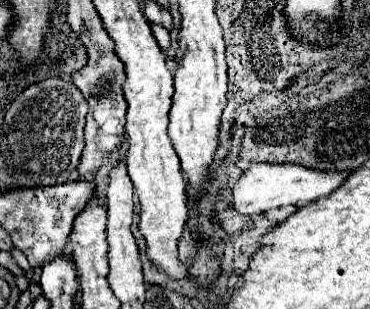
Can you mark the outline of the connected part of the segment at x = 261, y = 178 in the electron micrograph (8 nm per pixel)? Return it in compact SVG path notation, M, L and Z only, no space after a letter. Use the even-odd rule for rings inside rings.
M255 163L233 185L233 205L243 215L263 213L283 205L307 205L319 197L331 195L339 185L343 185L349 173L351 171L317 171L299 163Z

